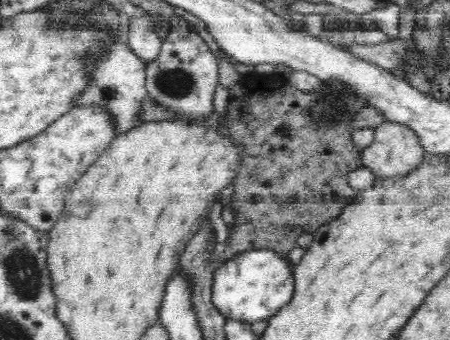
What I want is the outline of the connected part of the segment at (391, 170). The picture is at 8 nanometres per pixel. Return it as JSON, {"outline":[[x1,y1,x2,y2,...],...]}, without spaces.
{"outline":[[384,122,374,129,375,139,364,148,361,161,364,167,378,176,406,175,427,155,420,144,417,132,405,124]]}

